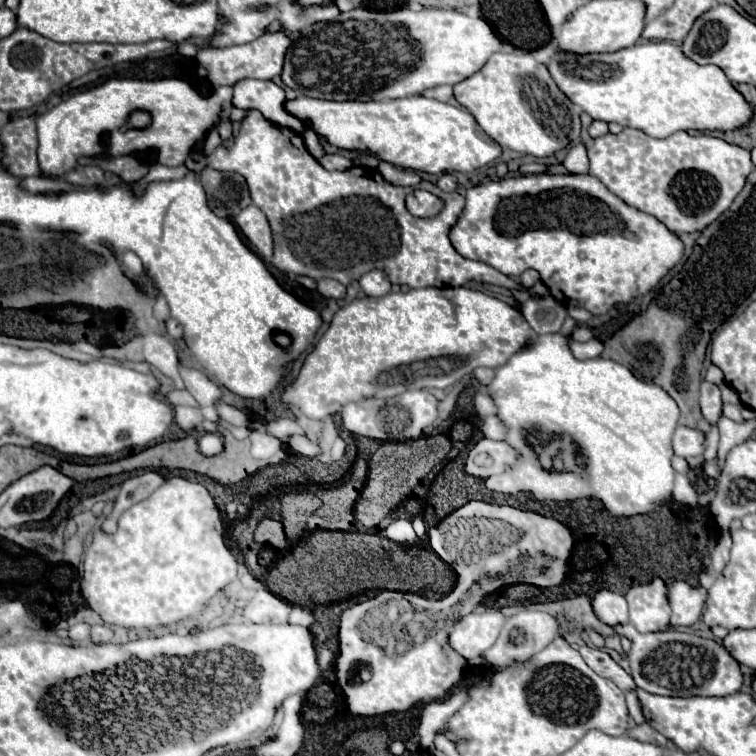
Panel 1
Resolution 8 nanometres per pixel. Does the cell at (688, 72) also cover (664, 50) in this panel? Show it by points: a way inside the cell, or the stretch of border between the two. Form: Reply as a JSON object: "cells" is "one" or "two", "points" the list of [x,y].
{"cells":"one","points":[[664,59]]}

